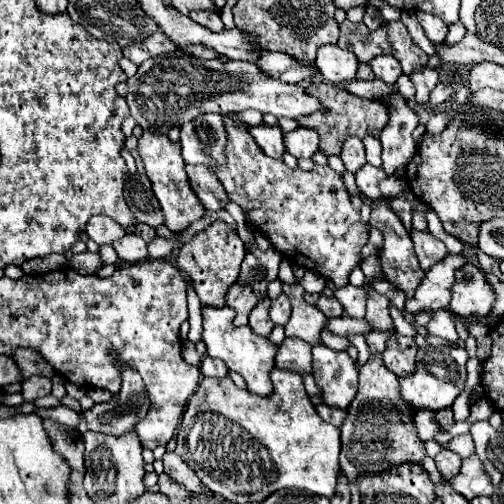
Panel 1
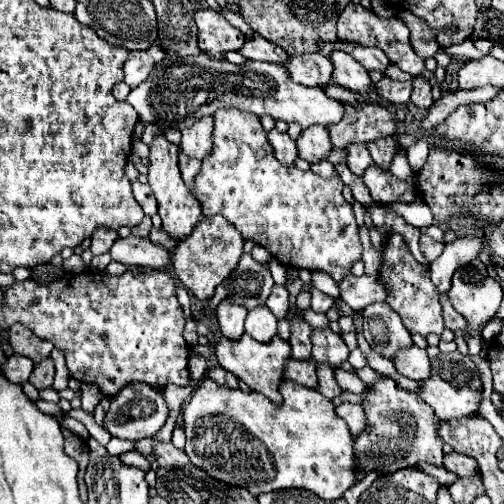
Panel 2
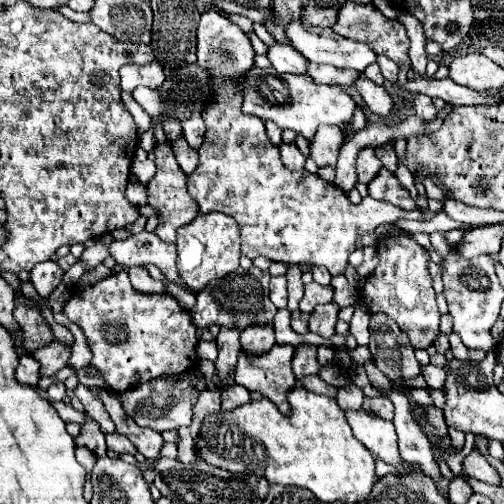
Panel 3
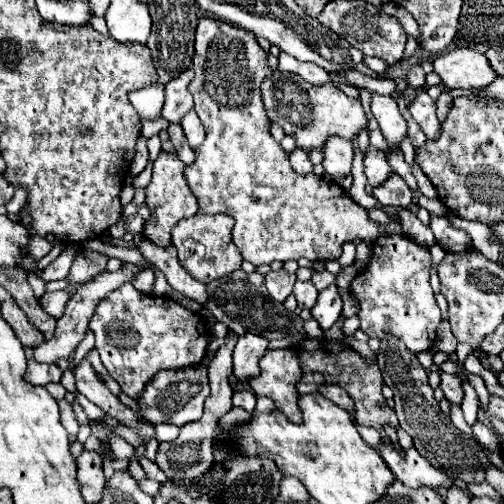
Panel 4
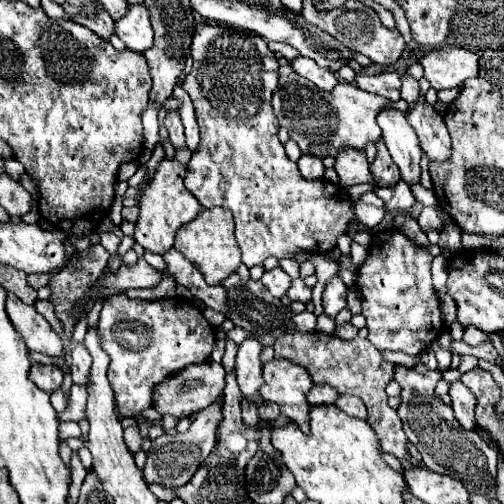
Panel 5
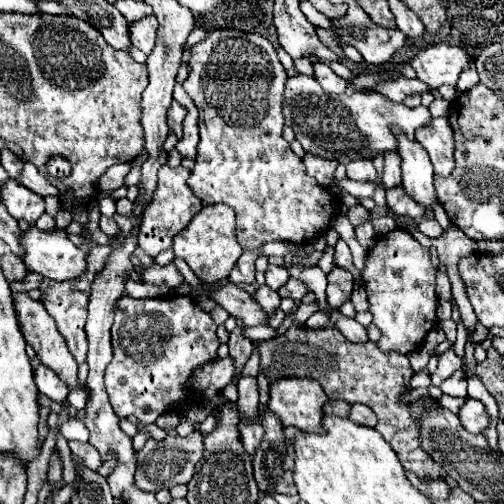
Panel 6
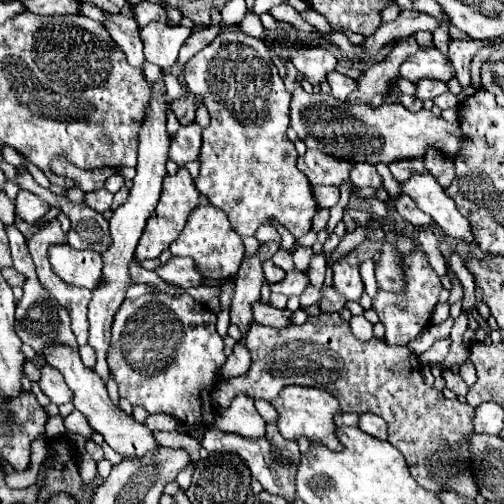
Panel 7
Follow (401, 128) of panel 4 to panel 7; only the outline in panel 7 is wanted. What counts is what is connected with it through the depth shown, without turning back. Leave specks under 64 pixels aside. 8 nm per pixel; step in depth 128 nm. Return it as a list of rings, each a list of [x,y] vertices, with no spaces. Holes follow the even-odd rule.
[[[416,172],[412,174],[402,186],[402,194],[410,196],[416,206],[430,214],[432,220],[444,230],[446,236],[462,242],[476,242],[470,222],[456,210],[454,202],[444,194],[442,186],[436,182],[436,178],[430,172]]]

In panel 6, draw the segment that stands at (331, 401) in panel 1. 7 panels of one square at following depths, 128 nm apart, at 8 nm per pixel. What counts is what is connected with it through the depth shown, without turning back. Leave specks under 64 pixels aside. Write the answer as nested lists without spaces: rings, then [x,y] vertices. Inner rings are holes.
[[[332,268],[332,272],[328,274],[328,288],[326,288],[330,308],[338,310],[344,302],[348,302],[352,296],[352,286],[354,286],[354,282],[352,282],[352,274],[348,270]]]

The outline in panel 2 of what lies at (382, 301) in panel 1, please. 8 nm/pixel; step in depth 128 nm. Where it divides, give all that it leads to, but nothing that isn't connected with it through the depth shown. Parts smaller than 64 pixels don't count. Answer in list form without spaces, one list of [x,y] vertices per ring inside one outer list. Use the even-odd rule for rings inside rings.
[[[376,302],[364,308],[364,336],[372,350],[380,352],[386,358],[392,358],[396,350],[410,348],[412,338],[404,328],[400,316],[388,308],[386,302]]]

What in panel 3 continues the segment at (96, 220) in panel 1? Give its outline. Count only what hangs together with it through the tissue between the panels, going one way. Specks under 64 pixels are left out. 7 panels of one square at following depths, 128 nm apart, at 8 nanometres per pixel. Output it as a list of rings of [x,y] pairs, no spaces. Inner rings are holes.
[[[96,240],[92,246],[88,246],[82,254],[82,260],[86,264],[88,270],[94,270],[98,264],[104,262],[104,258],[108,256],[108,246],[102,244],[102,240]]]

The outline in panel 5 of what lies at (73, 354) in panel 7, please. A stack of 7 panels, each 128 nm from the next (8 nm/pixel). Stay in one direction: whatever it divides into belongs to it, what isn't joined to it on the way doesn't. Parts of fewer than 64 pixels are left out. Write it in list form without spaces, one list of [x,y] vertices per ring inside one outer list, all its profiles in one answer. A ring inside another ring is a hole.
[[[12,292],[6,296],[6,312],[14,328],[22,334],[28,350],[48,356],[64,356],[60,336],[50,328],[46,318],[34,306],[26,306]]]

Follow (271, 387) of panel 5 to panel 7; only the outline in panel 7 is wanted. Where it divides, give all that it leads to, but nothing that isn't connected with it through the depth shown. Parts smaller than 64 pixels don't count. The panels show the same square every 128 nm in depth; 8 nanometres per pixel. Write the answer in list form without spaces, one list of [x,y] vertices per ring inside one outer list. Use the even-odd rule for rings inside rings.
[[[288,386],[284,388],[276,400],[272,400],[272,406],[278,412],[276,426],[284,438],[298,438],[298,436],[308,436],[310,440],[320,440],[326,444],[330,450],[340,450],[342,444],[338,442],[334,434],[334,414],[340,412],[338,400],[320,388],[308,388],[308,386]]]

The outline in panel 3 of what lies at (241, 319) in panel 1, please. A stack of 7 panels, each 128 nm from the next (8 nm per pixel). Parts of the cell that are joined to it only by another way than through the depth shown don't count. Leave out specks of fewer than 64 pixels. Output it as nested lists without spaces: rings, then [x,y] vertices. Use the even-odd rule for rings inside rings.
[[[220,328],[220,334],[216,336],[216,344],[218,344],[218,360],[216,360],[218,380],[226,380],[238,360],[240,328]]]

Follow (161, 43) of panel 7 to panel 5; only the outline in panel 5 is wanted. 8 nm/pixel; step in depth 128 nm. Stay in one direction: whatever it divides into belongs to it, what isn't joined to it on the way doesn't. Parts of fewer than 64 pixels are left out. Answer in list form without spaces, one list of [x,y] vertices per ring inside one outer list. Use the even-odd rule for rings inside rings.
[[[128,4],[128,12],[116,20],[116,34],[126,48],[136,52],[148,50],[154,40],[148,8],[144,8],[144,4]]]

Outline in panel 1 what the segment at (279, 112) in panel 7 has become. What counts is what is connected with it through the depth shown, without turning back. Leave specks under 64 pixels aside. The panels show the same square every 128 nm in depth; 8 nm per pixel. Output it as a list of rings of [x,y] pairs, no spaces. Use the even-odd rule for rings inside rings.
[[[192,10],[188,16],[194,22],[198,22],[200,26],[204,26],[204,28],[208,28],[212,32],[222,32],[224,30],[224,24],[222,24],[220,16],[214,14],[214,12],[210,12],[210,10]],[[224,116],[224,122],[226,122],[226,132],[228,132],[228,144],[226,144],[228,164],[216,168],[216,176],[220,178],[230,200],[242,206],[246,220],[256,230],[264,232],[270,238],[272,246],[278,252],[286,254],[284,256],[286,260],[322,274],[326,280],[332,280],[336,288],[346,286],[350,270],[360,264],[360,248],[368,242],[370,228],[362,222],[360,210],[352,206],[350,192],[346,190],[342,176],[336,174],[330,166],[314,166],[312,172],[304,172],[296,168],[294,172],[282,160],[264,156],[264,152],[260,152],[260,148],[248,134],[246,124],[240,124],[232,120],[230,116]]]

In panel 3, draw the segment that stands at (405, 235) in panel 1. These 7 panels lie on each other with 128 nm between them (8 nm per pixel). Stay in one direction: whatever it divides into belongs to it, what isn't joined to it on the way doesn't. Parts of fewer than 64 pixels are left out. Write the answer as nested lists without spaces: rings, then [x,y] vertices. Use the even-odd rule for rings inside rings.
[[[390,236],[378,240],[380,264],[374,274],[362,286],[362,298],[372,314],[384,312],[410,336],[414,348],[430,346],[440,334],[440,310],[436,306],[436,292],[432,288],[432,276],[428,272],[428,254],[412,238]]]

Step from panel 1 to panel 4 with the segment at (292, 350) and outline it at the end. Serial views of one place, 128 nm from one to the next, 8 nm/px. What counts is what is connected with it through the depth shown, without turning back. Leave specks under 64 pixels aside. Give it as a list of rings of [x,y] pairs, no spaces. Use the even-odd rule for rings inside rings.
[[[326,382],[326,386],[320,388],[320,392],[322,392],[328,400],[332,400],[334,404],[342,406],[344,410],[352,410],[352,408],[354,408],[352,398],[350,398],[348,392],[344,392],[344,388],[340,388],[338,384],[328,384],[328,382]]]

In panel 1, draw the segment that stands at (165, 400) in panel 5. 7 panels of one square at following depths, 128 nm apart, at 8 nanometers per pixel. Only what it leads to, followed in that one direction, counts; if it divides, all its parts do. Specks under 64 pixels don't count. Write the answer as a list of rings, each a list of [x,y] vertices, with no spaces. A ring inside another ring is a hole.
[[[120,366],[122,390],[110,402],[94,404],[90,410],[82,410],[88,430],[120,436],[124,432],[134,430],[136,422],[146,416],[150,408],[150,400],[146,396],[146,388],[136,370]]]

